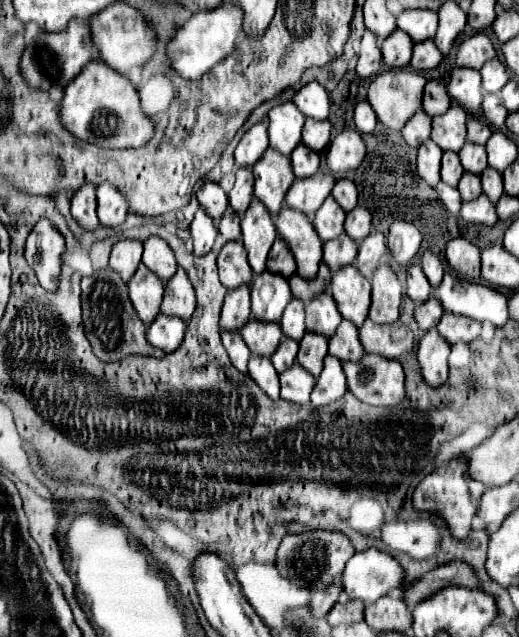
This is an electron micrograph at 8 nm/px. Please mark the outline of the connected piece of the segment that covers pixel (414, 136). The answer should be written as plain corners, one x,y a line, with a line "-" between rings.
416,111
416,115
404,125
402,137
410,147
420,147
430,137
432,119
424,111

